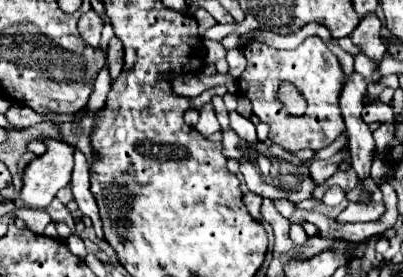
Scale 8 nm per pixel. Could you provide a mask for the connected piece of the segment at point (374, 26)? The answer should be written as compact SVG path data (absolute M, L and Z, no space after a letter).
M363 16L359 28L351 34L353 44L363 46L363 54L375 60L377 64L383 60L385 48L381 44L381 20L377 16Z

